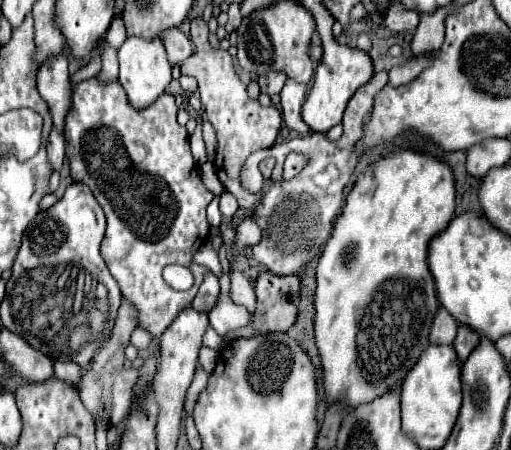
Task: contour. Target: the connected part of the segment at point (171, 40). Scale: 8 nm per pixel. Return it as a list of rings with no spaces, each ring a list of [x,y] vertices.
[[[179,29],[163,31],[161,41],[165,45],[167,59],[169,59],[171,65],[181,65],[193,53],[193,45],[191,45],[189,37],[183,31],[179,31]]]

